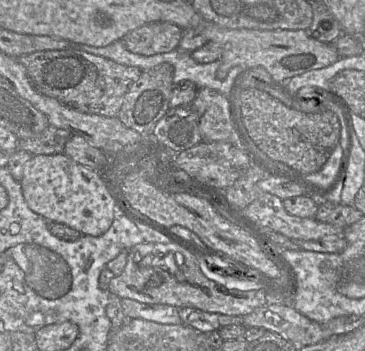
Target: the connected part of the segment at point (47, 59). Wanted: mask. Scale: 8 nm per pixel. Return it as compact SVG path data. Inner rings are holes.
M79 49L37 51L21 56L17 60L25 67L33 87L39 93L78 111L107 117L117 117L125 93L142 73L138 67L118 64L103 56Z

